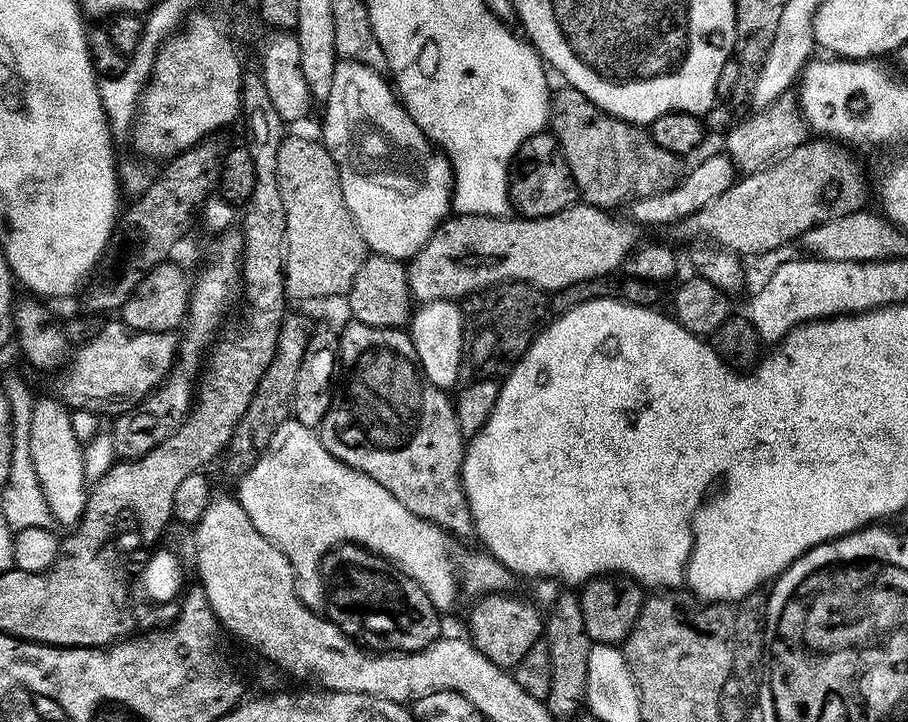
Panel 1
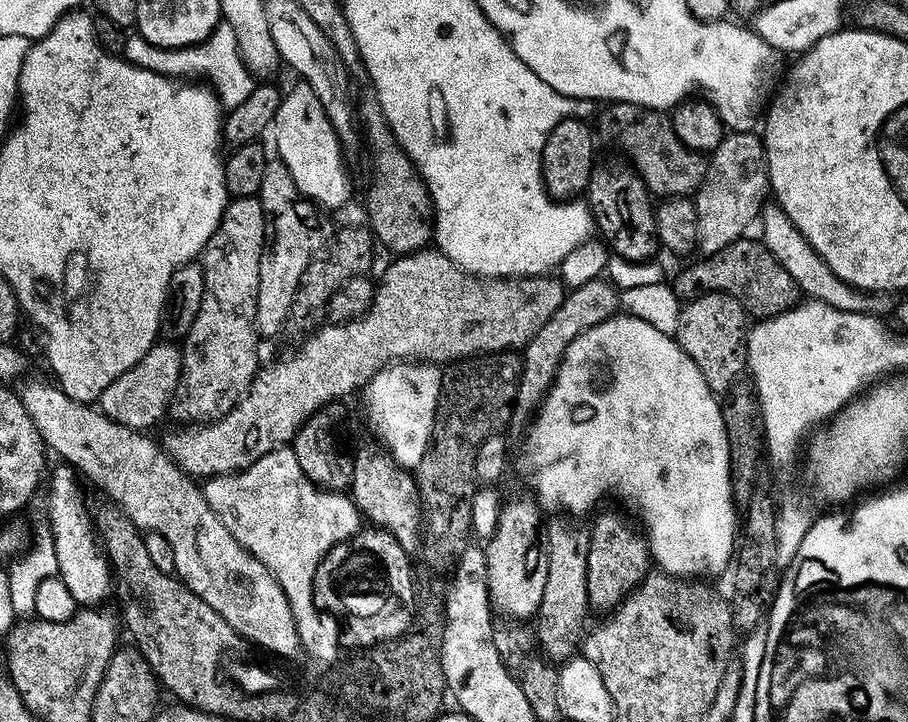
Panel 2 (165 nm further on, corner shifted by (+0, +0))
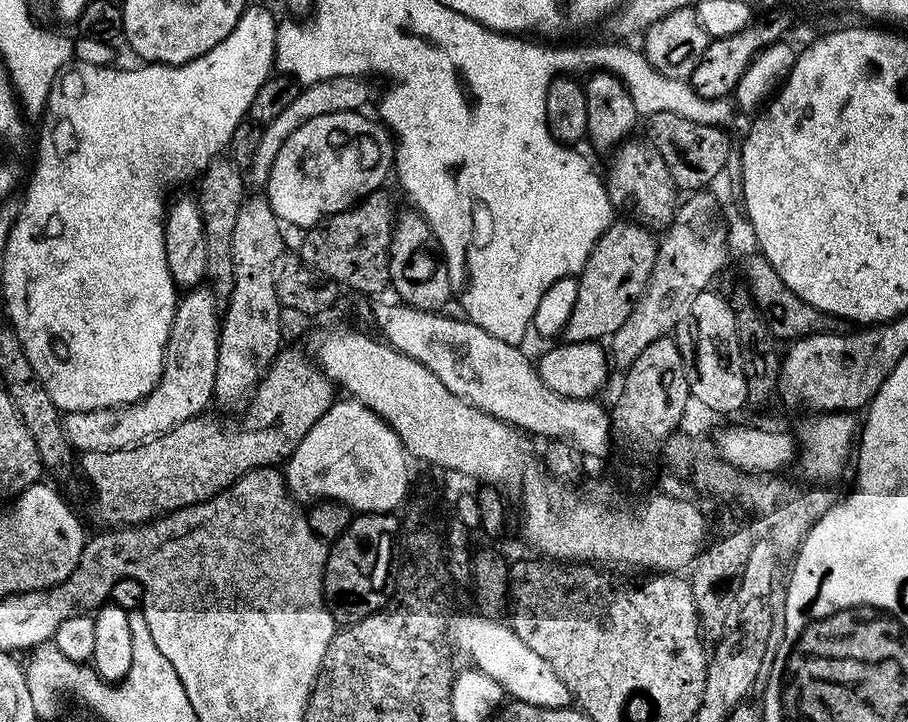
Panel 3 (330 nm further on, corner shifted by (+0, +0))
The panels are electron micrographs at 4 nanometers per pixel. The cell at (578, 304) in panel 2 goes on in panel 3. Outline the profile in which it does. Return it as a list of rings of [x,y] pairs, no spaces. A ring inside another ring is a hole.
[[[614,222],[598,238],[586,266],[578,273],[578,298],[562,333],[568,342],[604,342],[630,318],[654,270],[658,240],[637,222]]]

